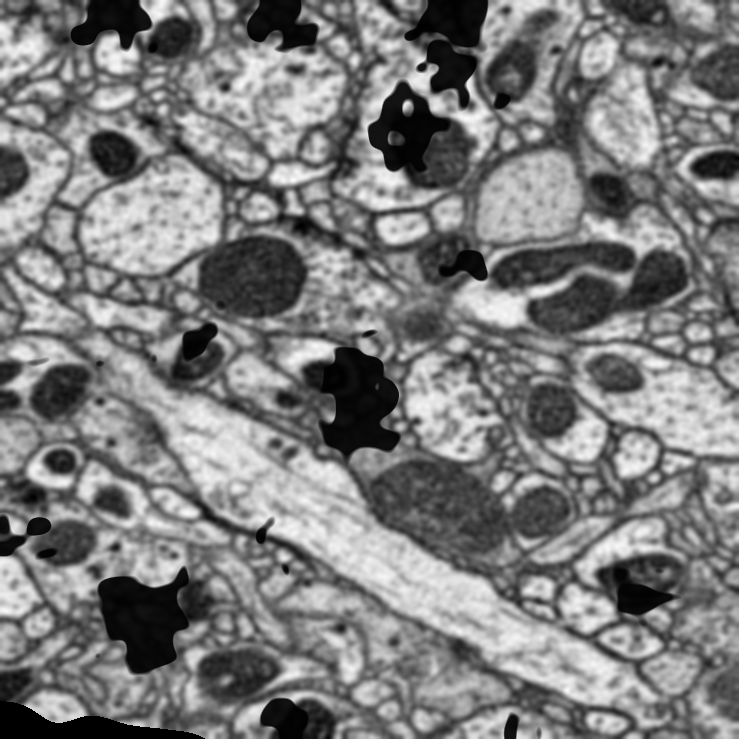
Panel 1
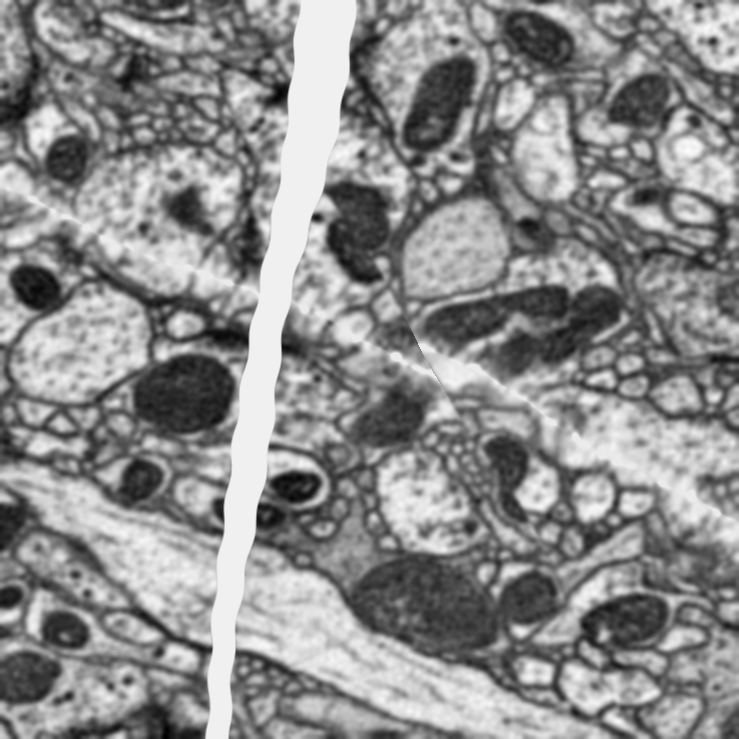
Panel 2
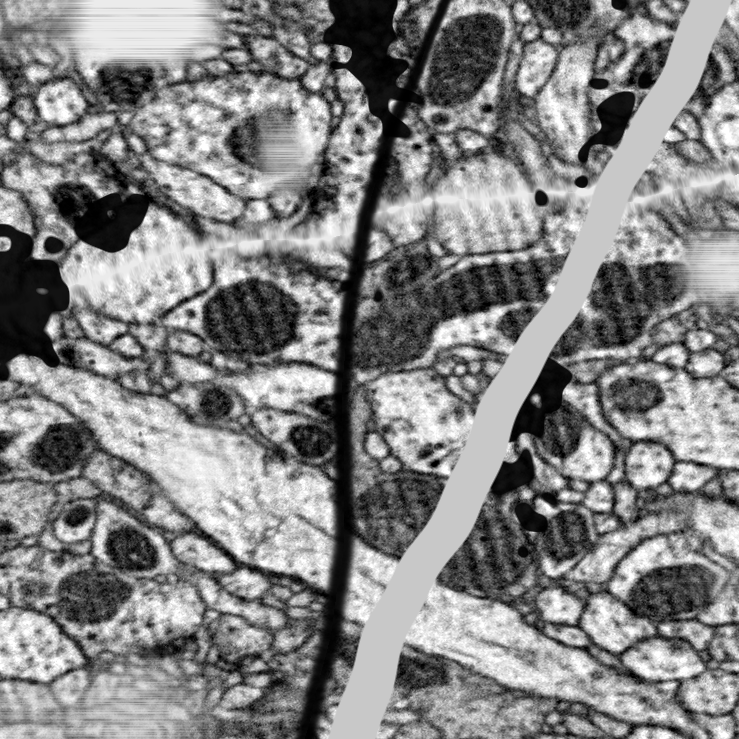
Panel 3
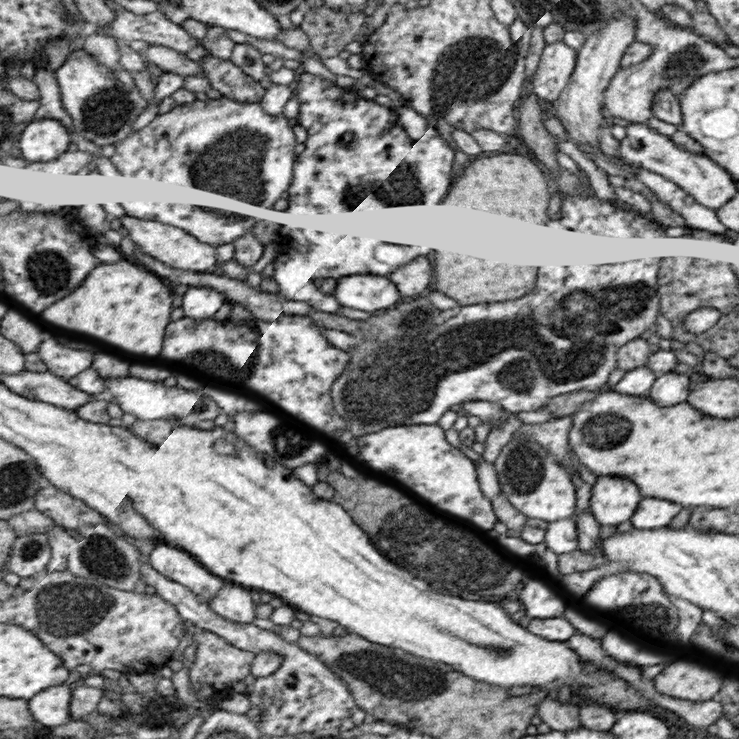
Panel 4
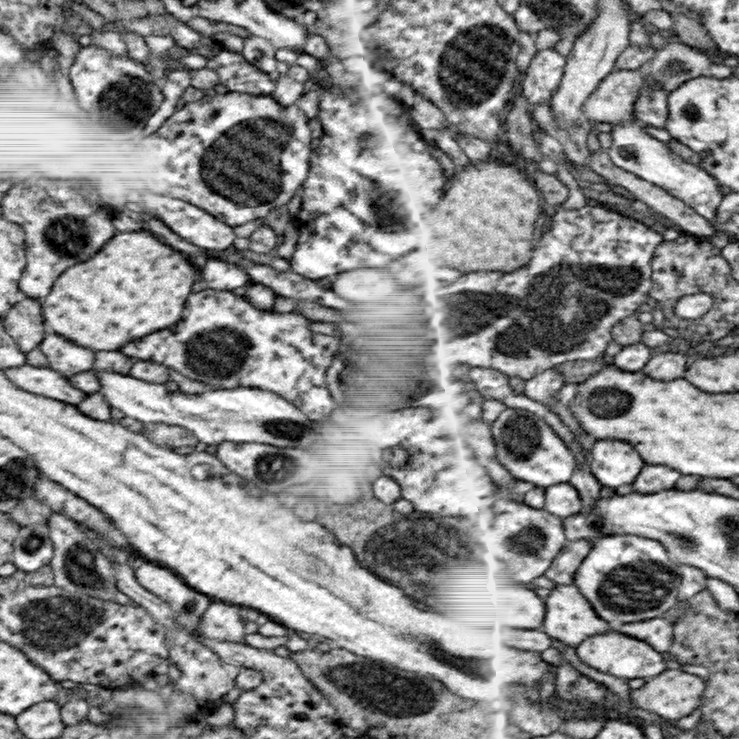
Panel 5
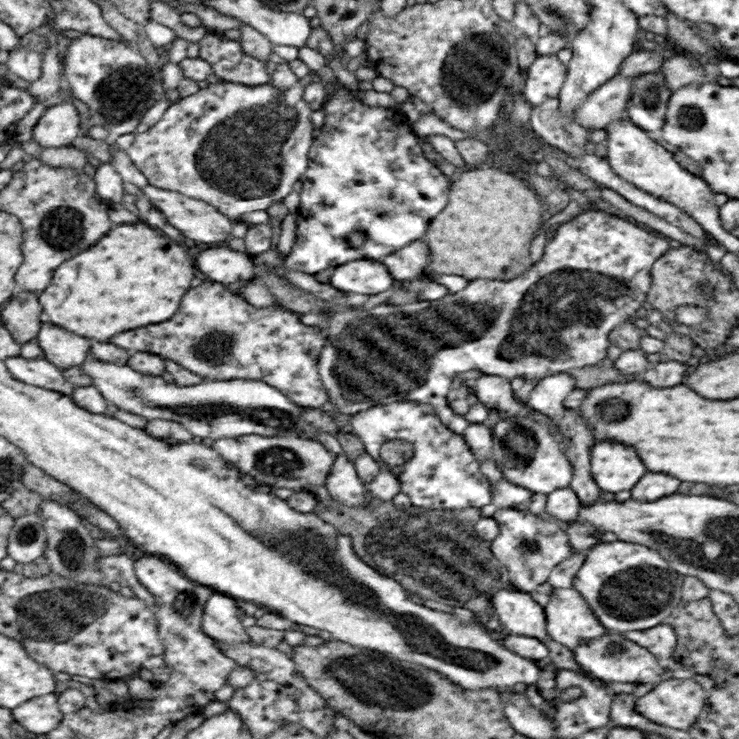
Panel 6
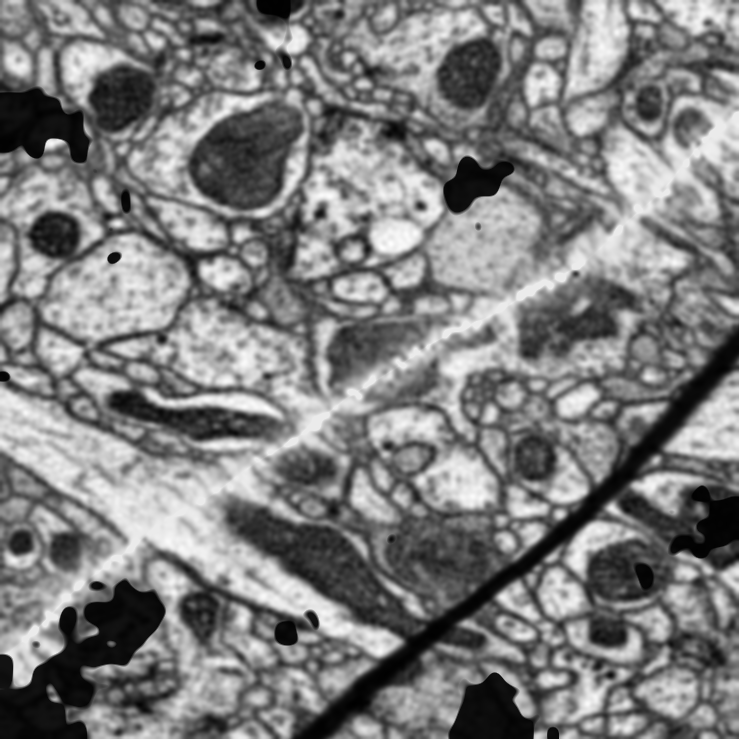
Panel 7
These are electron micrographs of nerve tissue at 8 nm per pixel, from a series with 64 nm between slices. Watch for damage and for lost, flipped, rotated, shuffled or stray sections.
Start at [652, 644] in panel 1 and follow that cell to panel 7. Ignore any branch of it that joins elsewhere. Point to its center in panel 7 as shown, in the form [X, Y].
[607, 636]

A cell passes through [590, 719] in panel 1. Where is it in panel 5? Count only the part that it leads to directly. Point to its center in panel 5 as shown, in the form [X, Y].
[621, 736]

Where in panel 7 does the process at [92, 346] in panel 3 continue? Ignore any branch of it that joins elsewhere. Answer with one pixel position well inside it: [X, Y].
[37, 380]

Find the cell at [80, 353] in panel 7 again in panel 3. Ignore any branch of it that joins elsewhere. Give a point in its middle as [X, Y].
[102, 330]

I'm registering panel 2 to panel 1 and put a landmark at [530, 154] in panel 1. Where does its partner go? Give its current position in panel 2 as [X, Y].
[452, 209]

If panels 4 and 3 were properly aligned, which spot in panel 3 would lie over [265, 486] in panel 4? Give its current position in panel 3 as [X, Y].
[290, 482]

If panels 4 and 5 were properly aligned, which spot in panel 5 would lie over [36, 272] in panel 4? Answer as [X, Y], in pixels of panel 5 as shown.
[57, 236]

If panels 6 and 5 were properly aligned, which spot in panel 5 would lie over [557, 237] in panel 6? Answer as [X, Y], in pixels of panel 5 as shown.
[556, 230]

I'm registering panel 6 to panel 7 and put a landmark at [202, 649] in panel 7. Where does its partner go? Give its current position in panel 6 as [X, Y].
[185, 642]

